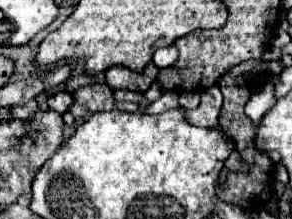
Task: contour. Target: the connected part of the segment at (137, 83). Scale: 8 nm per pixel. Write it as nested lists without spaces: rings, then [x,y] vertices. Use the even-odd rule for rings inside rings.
[[[150,63],[144,67],[142,73],[134,73],[126,67],[110,67],[106,71],[106,85],[110,89],[128,89],[128,91],[140,91],[144,93],[156,79],[158,69]]]

